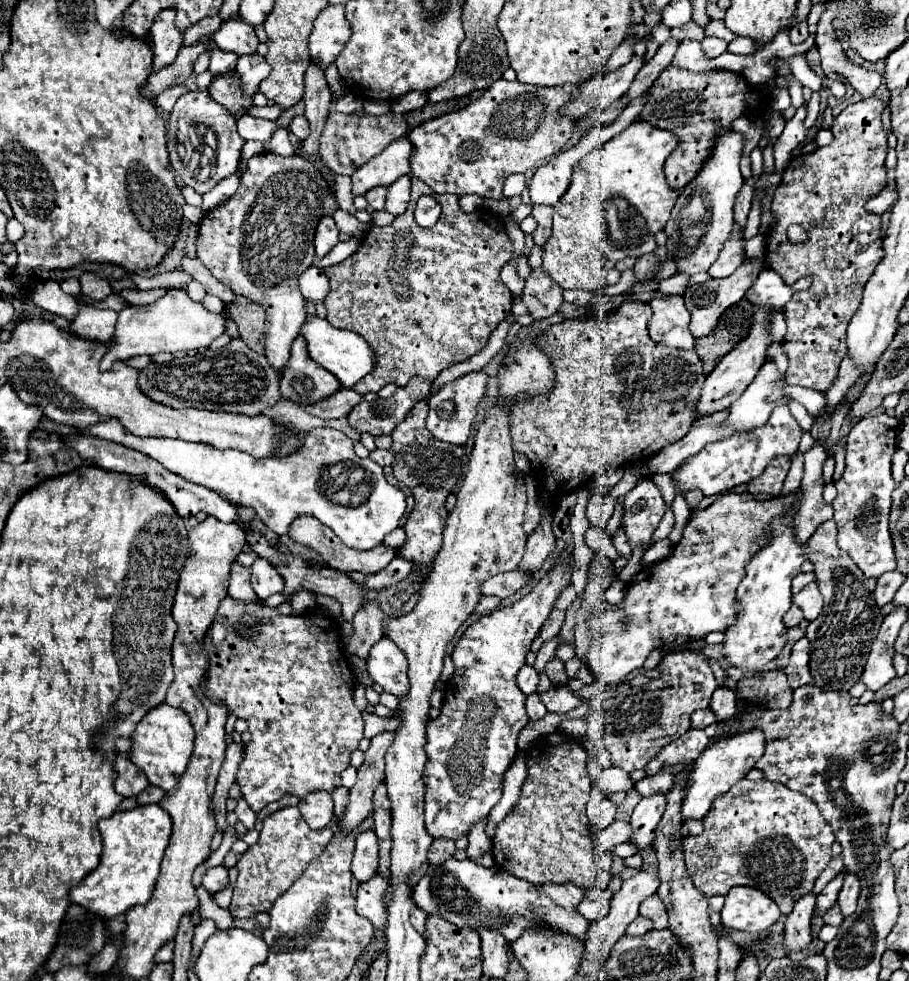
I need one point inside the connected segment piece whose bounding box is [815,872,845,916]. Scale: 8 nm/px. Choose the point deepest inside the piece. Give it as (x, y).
(828, 897)

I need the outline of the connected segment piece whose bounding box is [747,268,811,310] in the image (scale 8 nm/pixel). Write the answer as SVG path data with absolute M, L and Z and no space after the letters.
M765 268L761 272L761 280L757 280L749 290L747 290L747 300L749 302L771 302L771 306L775 306L775 310L781 310L785 306L787 300L791 300L791 296L796 290L807 290L811 286L811 278L802 278L792 286L783 282L781 276L777 276L777 272Z

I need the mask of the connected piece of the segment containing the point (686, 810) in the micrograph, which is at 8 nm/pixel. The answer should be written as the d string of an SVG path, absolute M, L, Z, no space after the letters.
M753 728L749 732L731 736L731 738L723 738L717 740L715 744L711 744L709 748L705 748L705 752L697 758L691 774L689 774L689 782L685 788L685 800L681 806L681 816L683 820L703 820L705 814L709 812L711 804L715 802L715 798L719 798L721 794L725 794L733 784L737 784L741 778L745 778L745 774L755 766L755 762L763 756L763 734Z

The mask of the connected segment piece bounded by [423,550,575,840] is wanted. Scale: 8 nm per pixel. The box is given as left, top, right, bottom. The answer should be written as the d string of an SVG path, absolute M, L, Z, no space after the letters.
M563 550L551 570L533 586L533 590L511 606L499 608L487 616L477 618L467 626L461 640L455 644L451 654L455 664L453 678L445 684L445 698L441 716L427 724L427 766L423 774L425 782L425 828L433 838L457 840L471 834L473 826L489 814L489 810L501 800L503 794L503 772L511 766L517 754L517 734L529 722L525 712L525 696L517 688L515 676L525 664L525 656L533 638L539 634L547 616L553 610L557 596L565 586L571 584L575 570L575 556Z

